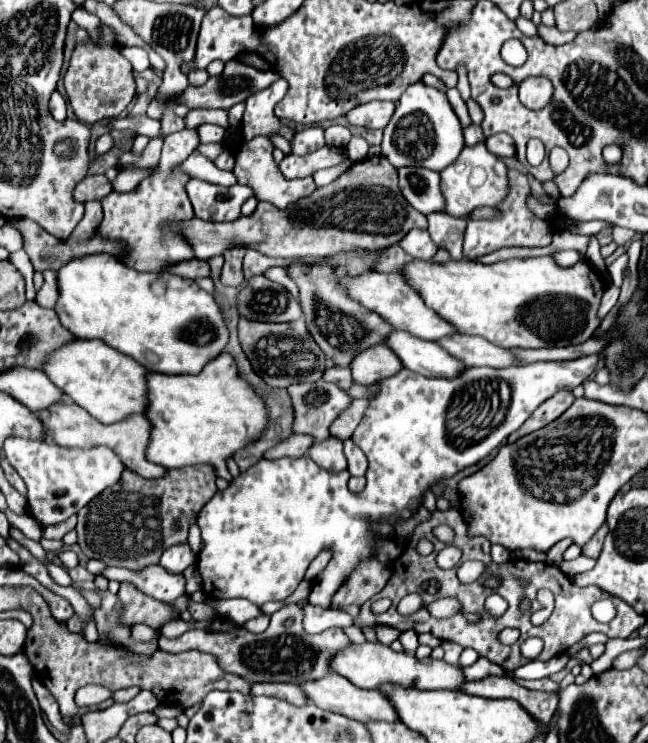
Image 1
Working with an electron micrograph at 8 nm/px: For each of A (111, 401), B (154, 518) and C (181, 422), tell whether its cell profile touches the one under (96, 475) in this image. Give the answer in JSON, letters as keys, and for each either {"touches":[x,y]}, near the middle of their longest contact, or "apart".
{"A":"apart","B":{"touches":[102,491]},"C":"apart"}

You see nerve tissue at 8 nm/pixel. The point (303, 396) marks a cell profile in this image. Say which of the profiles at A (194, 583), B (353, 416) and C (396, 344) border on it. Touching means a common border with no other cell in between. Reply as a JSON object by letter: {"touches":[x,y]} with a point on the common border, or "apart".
{"A":"apart","B":{"touches":[338,416]},"C":"apart"}

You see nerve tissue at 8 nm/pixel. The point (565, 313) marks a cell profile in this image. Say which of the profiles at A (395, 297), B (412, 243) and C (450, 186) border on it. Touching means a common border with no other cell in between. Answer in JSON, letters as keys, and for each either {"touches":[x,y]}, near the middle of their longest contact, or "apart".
{"A":{"touches":[427,304]},"B":{"touches":[421,260]},"C":"apart"}

